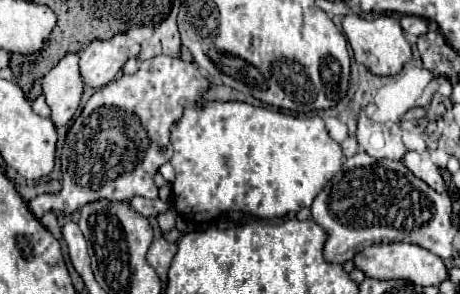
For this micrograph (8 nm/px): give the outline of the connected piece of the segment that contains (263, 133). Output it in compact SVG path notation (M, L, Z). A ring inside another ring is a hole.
M207 101L201 107L187 107L183 111L183 117L173 125L171 129L171 145L173 145L173 157L171 157L171 165L175 169L175 181L173 181L173 203L179 215L193 219L193 221L211 221L215 219L219 213L225 211L239 211L239 213L247 213L253 217L263 217L263 219L273 219L273 217L283 217L285 213L295 213L301 207L311 207L313 199L319 195L319 191L329 183L329 179L339 171L341 167L341 145L337 141L331 139L325 121L317 115L313 117L295 117L295 115L287 115L281 111L275 111L271 107L255 107L243 101Z

